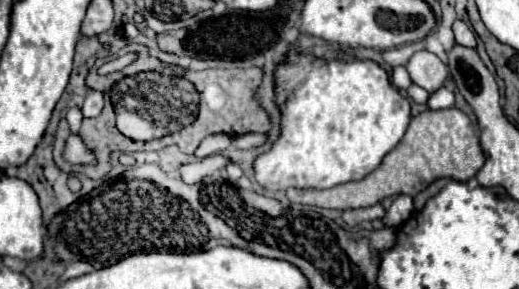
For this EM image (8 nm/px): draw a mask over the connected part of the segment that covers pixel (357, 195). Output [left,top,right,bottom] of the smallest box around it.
[287,108,485,210]

